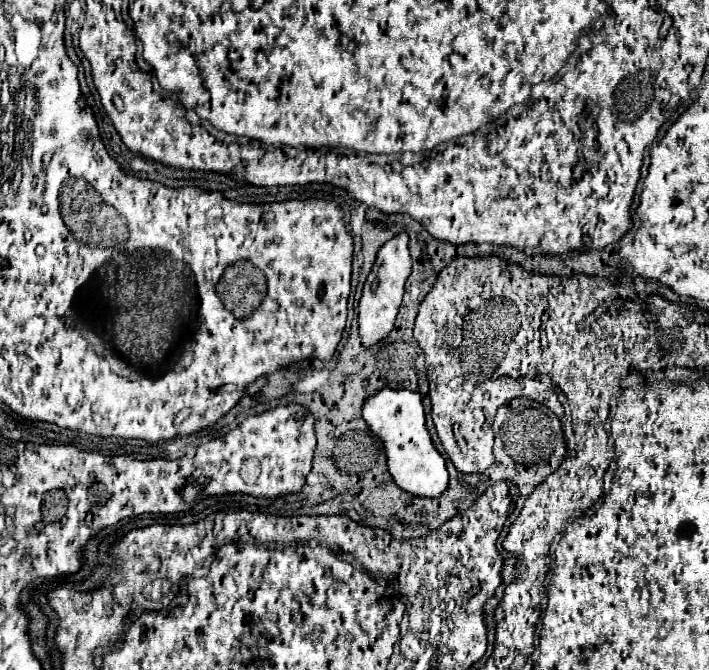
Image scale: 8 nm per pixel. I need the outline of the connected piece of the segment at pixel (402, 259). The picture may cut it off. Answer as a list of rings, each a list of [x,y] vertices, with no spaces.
[[[400,233],[382,245],[364,285],[364,293],[360,299],[360,339],[364,347],[376,345],[394,329],[398,307],[404,295],[404,283],[410,275],[410,269],[412,269],[412,259],[408,253],[408,235]]]

